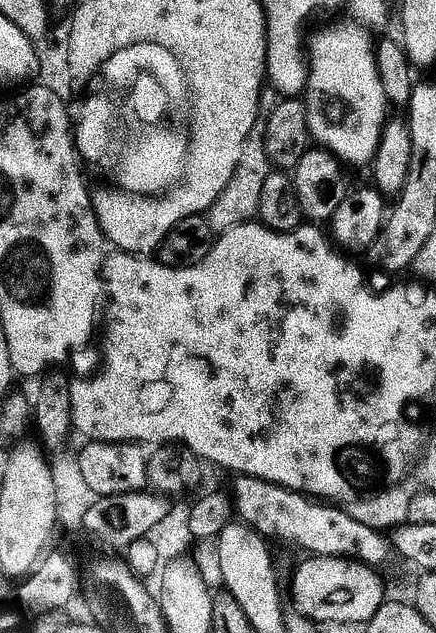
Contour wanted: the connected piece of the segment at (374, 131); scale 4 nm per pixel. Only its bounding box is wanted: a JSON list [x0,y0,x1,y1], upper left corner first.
[304,21,388,168]

